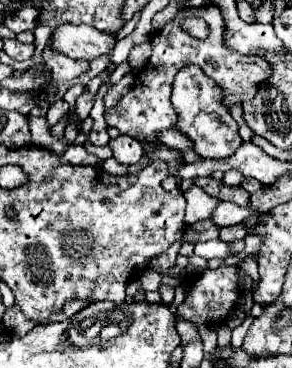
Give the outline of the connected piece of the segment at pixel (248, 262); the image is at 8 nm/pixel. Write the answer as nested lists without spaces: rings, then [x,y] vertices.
[[[255,255],[247,257],[243,262],[239,264],[239,267],[252,278],[254,283],[260,281],[258,263]]]

